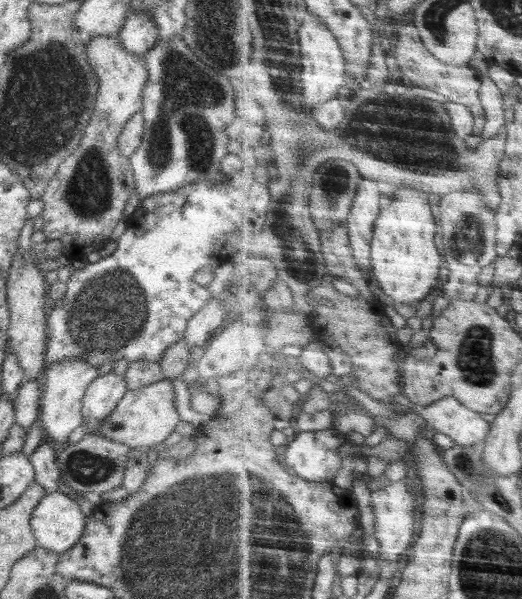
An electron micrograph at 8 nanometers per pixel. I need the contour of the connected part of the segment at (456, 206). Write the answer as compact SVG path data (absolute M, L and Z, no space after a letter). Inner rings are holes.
M478 187L445 195L439 206L438 240L441 244L441 255L450 271L443 297L454 302L473 301L480 291L482 272L498 260L498 251L494 249L498 243L497 217L490 211L488 203L484 201L484 193Z

